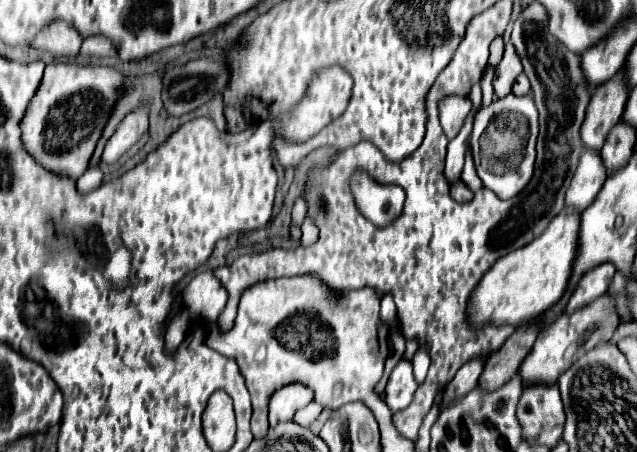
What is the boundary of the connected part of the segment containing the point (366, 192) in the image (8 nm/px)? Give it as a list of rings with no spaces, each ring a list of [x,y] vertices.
[[[357,172],[351,180],[351,188],[359,210],[377,226],[383,226],[399,216],[403,210],[405,192],[397,186],[381,186],[369,180],[367,174]]]

